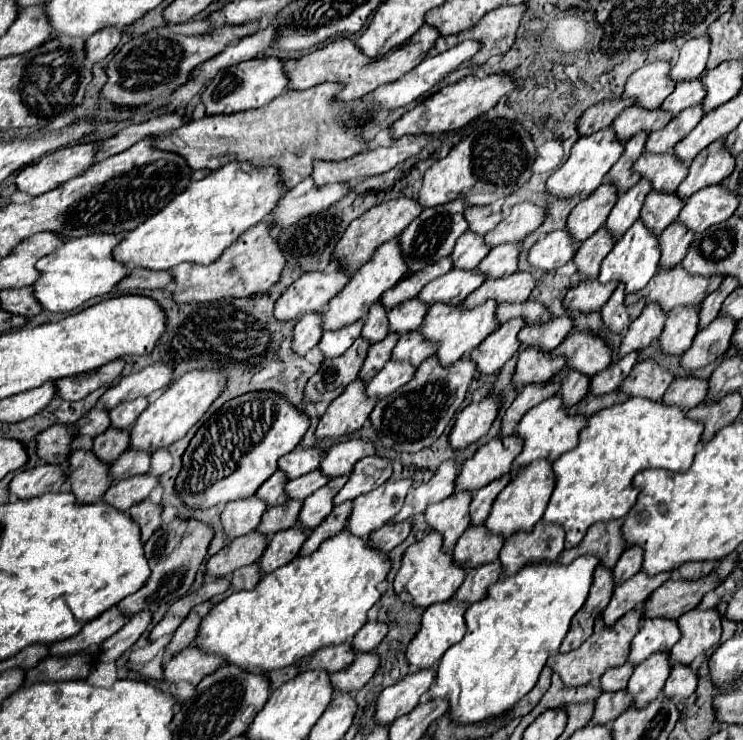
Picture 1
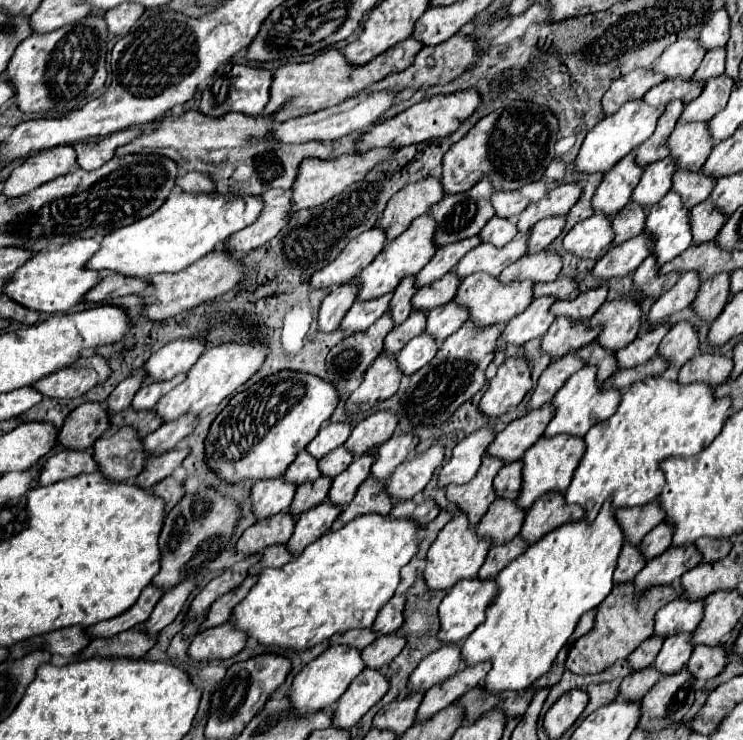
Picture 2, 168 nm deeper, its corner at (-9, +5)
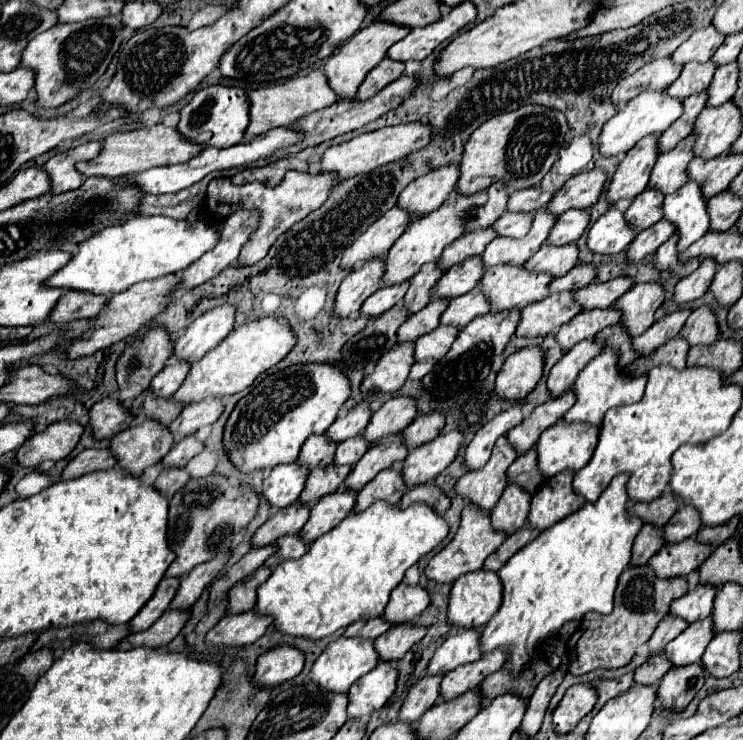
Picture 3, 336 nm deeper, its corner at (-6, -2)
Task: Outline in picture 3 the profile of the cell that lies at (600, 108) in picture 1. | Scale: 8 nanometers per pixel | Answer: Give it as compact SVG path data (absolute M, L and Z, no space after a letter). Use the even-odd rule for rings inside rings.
M670 56L652 60L652 64L646 64L632 76L620 80L620 84L612 92L612 100L618 108L624 108L628 100L632 100L636 94L648 90L648 88L668 88L682 72L682 64L676 64Z

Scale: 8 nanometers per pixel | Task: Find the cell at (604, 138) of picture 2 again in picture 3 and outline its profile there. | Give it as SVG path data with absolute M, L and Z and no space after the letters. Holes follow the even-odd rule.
M646 90L634 96L614 118L604 124L600 134L600 154L602 156L618 156L620 152L628 152L638 140L648 134L662 134L678 116L682 114L682 100L668 96L664 90Z

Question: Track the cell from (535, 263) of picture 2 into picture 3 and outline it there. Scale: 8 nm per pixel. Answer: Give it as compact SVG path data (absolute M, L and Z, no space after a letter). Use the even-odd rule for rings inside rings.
M542 244L542 248L526 262L528 270L534 272L552 272L554 278L572 270L578 262L578 246L576 244Z

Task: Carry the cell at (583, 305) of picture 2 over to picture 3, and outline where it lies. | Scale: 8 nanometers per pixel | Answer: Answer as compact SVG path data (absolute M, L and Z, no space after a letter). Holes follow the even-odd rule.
M618 276L608 282L592 282L576 292L576 300L580 300L582 310L608 308L612 306L624 292L628 292L634 284L632 276Z

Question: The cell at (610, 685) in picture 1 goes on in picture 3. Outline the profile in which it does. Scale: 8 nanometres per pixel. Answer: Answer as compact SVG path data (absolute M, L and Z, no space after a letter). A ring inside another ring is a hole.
M666 614L666 616L662 618L662 622L658 624L654 636L648 640L650 652L662 652L664 646L666 646L672 638L676 638L682 630L686 630L686 626L688 626L688 622L684 622L682 618Z

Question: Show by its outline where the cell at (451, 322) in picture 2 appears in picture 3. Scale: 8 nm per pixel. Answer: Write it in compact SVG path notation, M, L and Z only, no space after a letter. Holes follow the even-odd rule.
M476 288L476 290L470 290L468 294L462 294L460 298L456 296L450 300L450 306L442 314L442 324L456 324L464 328L472 318L488 312L490 312L488 298L482 296L480 290Z

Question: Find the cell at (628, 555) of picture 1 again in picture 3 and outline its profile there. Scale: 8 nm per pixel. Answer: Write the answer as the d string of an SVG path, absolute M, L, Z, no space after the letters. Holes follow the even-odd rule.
M682 506L672 518L670 522L664 526L664 536L666 542L674 544L674 542L682 542L684 538L694 536L700 530L700 512L694 506Z

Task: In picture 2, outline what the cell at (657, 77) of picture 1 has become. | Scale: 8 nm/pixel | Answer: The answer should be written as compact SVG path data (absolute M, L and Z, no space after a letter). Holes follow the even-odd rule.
M683 39L675 41L675 45L669 45L665 53L653 63L653 71L665 75L667 81L681 77L683 81L689 81L703 61L705 51L695 39Z

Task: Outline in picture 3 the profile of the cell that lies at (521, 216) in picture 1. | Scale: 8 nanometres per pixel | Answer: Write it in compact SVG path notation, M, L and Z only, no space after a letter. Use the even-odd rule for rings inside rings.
M600 168L576 174L556 192L552 202L548 204L548 210L562 214L570 208L590 208L590 206L594 206L598 202L600 194L602 194L602 190L604 190L606 180L608 180L608 176Z

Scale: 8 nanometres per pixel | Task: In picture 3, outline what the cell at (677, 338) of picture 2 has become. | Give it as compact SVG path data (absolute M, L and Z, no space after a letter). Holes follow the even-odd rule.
M710 306L696 308L680 330L680 336L684 336L690 346L712 344L718 338L718 320L714 310Z

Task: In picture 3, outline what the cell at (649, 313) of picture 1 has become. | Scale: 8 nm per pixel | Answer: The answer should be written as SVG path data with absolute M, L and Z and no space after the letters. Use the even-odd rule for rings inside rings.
M704 258L698 266L698 270L694 270L692 274L688 274L686 278L682 278L674 290L674 302L682 304L690 304L696 298L704 296L704 292L710 288L714 274L718 272L718 264L714 258Z

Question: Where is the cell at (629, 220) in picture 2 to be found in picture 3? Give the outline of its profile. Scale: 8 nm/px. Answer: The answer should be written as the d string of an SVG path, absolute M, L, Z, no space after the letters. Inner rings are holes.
M646 188L642 194L636 196L632 206L626 210L626 220L636 230L644 230L644 228L656 224L658 220L662 220L662 216L664 216L662 202L664 202L664 194L660 190Z

